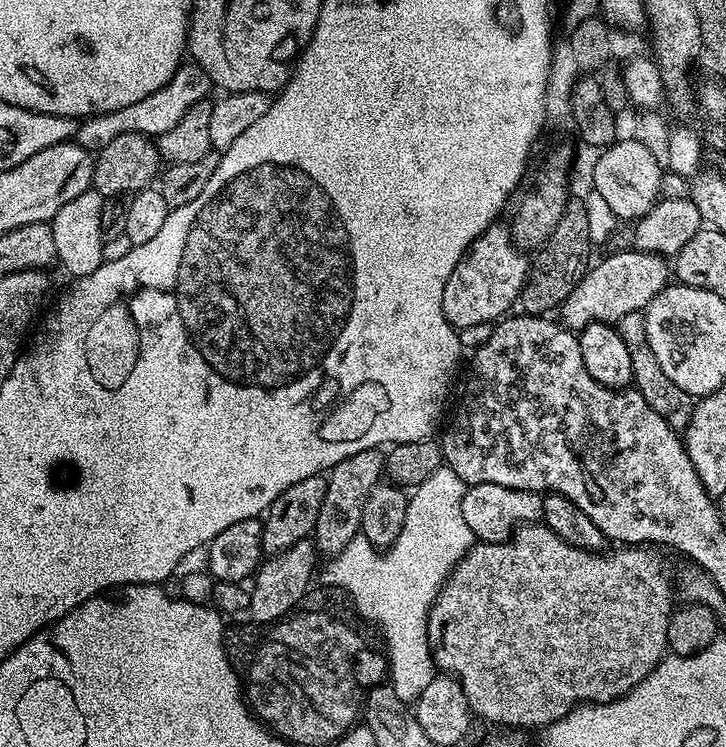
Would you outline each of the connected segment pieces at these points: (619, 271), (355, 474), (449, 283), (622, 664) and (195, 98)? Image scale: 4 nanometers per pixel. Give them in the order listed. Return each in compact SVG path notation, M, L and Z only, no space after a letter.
M629 251L616 252L605 260L597 259L589 267L582 282L574 286L574 290L558 309L559 319L564 327L579 330L588 324L593 324L596 320L603 324L615 325L622 318L626 318L626 314L643 312L648 307L648 303L663 288L668 287L670 264L665 257L658 253Z
M380 448L362 450L350 458L342 458L327 473L326 498L322 502L322 510L318 510L318 522L314 533L317 553L333 558L345 551L352 539L357 539L362 522L362 506L377 484L385 475L385 453Z
M504 222L491 224L468 247L458 266L454 266L454 274L446 278L446 290L442 290L442 314L446 314L457 330L478 323L492 324L507 317L528 282L529 269L529 257L514 239L509 225Z
M537 522L521 524L502 542L473 543L469 552L458 561L429 612L429 646L432 647L435 667L459 679L464 696L479 719L481 716L494 724L543 730L573 712L581 704L609 704L610 701L626 695L630 690L634 690L634 686L638 686L638 682L642 682L642 678L649 676L660 665L669 651L668 627L674 611L674 580L668 577L668 572L664 569L664 560L656 553L659 551L655 547L620 546L617 549L617 552L592 552L572 546L544 523Z
M194 62L181 63L180 68L170 78L162 90L150 94L150 98L142 98L142 102L134 102L134 106L126 106L122 110L105 112L102 116L89 116L77 127L74 137L75 143L89 150L99 150L114 142L118 134L141 132L143 136L159 138L166 130L176 126L182 120L182 114L190 110L199 100L209 95L210 81L208 76Z

